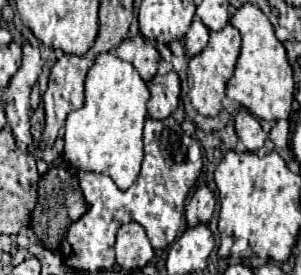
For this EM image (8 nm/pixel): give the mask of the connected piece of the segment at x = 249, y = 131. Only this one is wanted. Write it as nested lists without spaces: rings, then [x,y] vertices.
[[[241,109],[235,117],[235,131],[237,131],[237,137],[243,141],[245,149],[251,153],[259,151],[267,139],[267,133],[261,129],[259,121],[245,109]]]

